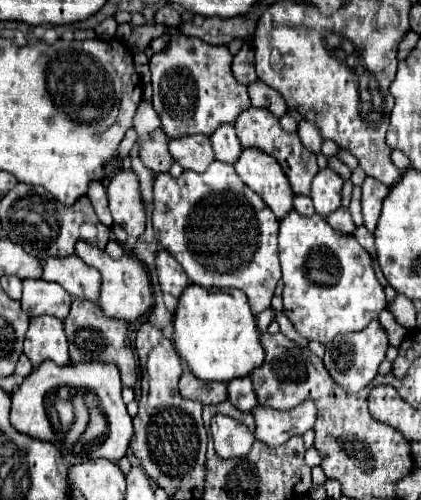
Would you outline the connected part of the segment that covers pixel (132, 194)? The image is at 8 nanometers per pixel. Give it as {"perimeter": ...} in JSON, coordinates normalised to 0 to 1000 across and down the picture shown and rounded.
{"perimeter":[[[316,340],[278,344],[259,360],[254,392],[268,444],[316,476],[335,472],[335,464],[344,460],[344,420],[335,408],[325,348]]]}

